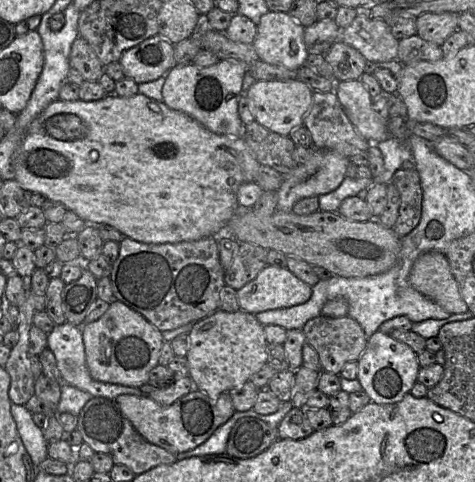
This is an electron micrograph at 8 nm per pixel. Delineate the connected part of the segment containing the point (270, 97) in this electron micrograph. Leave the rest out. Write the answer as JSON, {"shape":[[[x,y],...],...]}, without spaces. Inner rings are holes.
{"shape":[[[298,78],[282,81],[258,80],[249,89],[249,108],[260,125],[282,136],[303,125],[313,98],[313,90]]]}

